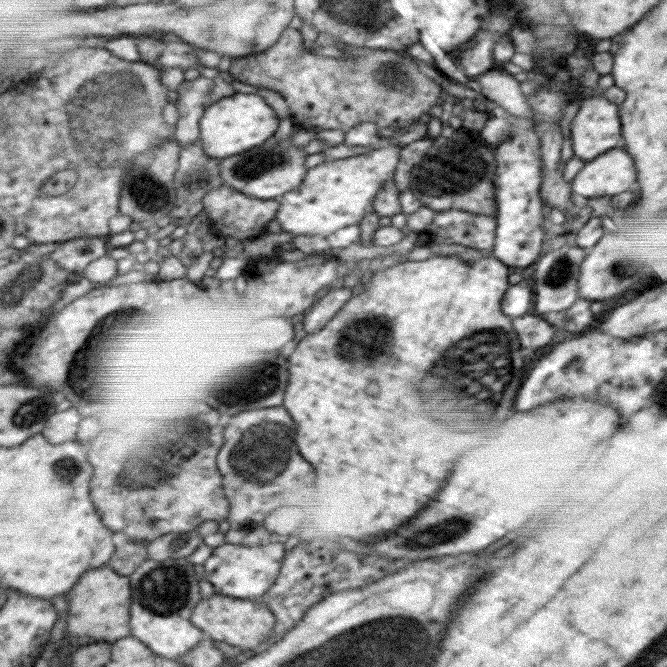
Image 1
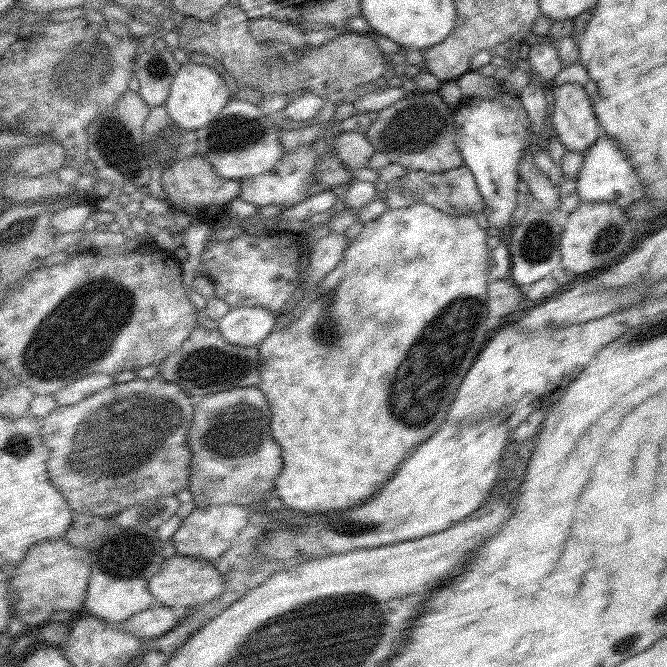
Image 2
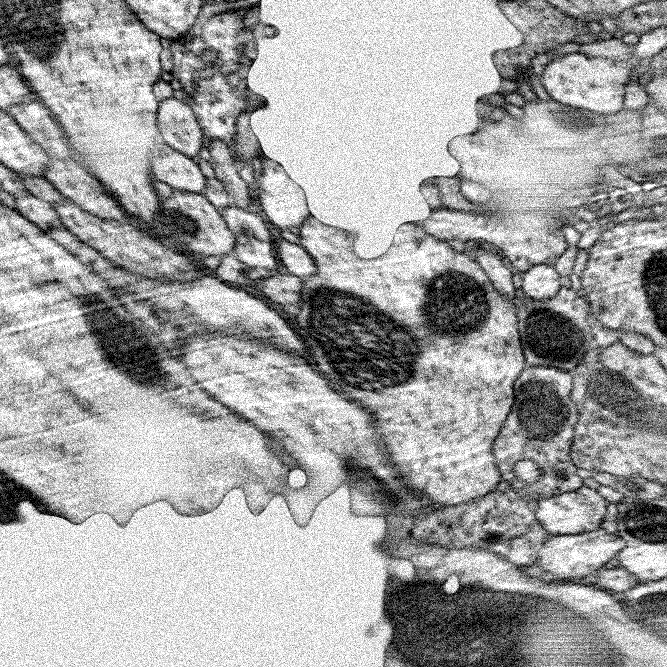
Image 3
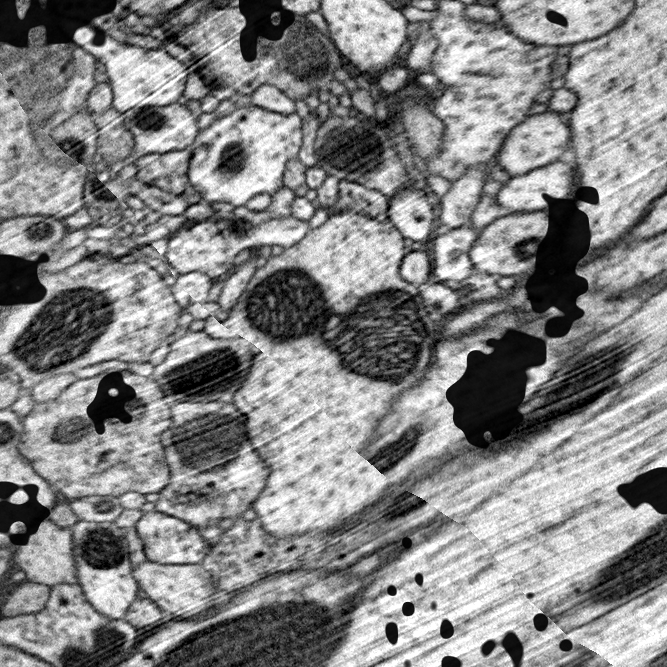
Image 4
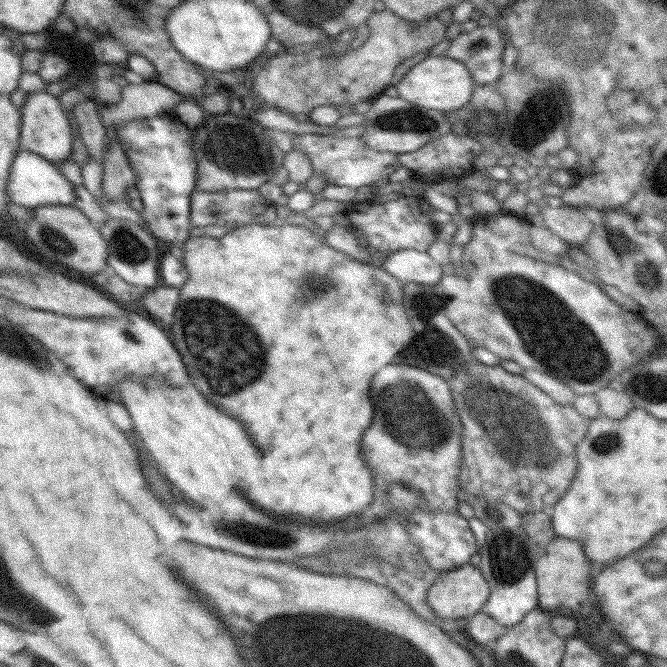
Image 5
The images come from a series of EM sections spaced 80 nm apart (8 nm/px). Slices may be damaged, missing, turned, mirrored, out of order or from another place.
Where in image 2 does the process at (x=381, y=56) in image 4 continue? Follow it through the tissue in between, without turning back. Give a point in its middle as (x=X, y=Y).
(x=413, y=9)

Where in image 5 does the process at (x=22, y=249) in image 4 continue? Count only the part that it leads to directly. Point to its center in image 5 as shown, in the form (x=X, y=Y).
(x=567, y=224)

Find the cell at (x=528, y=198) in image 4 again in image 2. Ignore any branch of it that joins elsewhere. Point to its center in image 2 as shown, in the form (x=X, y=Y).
(x=608, y=174)

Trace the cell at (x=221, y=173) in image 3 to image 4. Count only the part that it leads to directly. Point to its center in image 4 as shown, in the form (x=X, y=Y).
(x=458, y=203)

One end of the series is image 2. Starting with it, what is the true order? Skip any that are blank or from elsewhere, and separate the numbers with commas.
2, 5, 1, 3, 4

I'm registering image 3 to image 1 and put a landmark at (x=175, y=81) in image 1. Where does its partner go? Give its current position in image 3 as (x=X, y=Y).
(x=649, y=42)

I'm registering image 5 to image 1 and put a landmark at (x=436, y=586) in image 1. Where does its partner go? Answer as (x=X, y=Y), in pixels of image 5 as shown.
(x=240, y=585)

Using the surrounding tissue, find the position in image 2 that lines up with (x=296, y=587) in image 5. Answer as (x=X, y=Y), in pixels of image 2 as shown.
(x=347, y=568)

